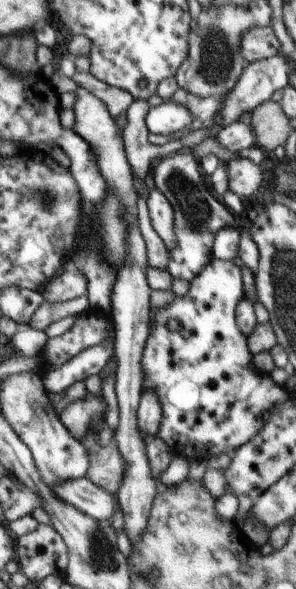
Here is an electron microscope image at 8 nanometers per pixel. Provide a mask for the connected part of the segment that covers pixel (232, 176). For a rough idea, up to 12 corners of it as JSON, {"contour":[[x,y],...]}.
{"contour":[[241,157],[225,162],[228,190],[249,198],[265,179]]}

